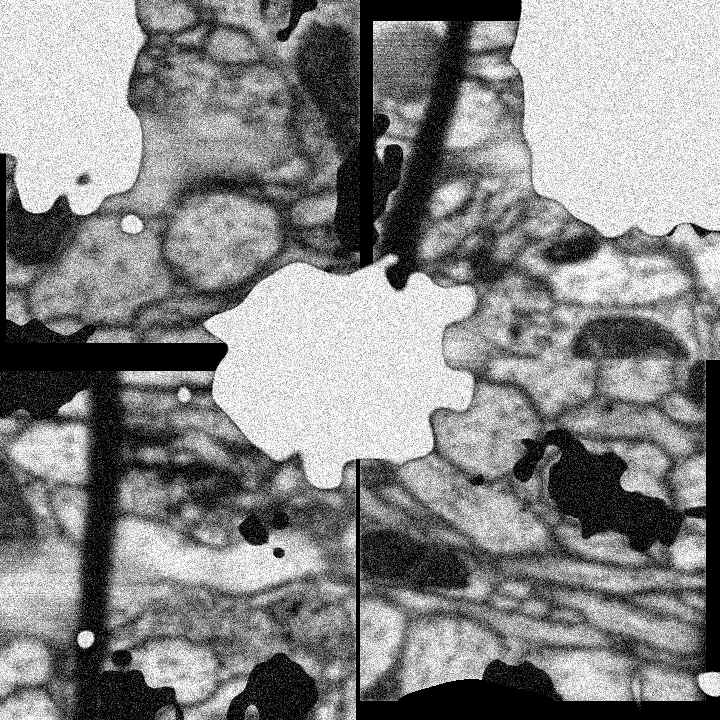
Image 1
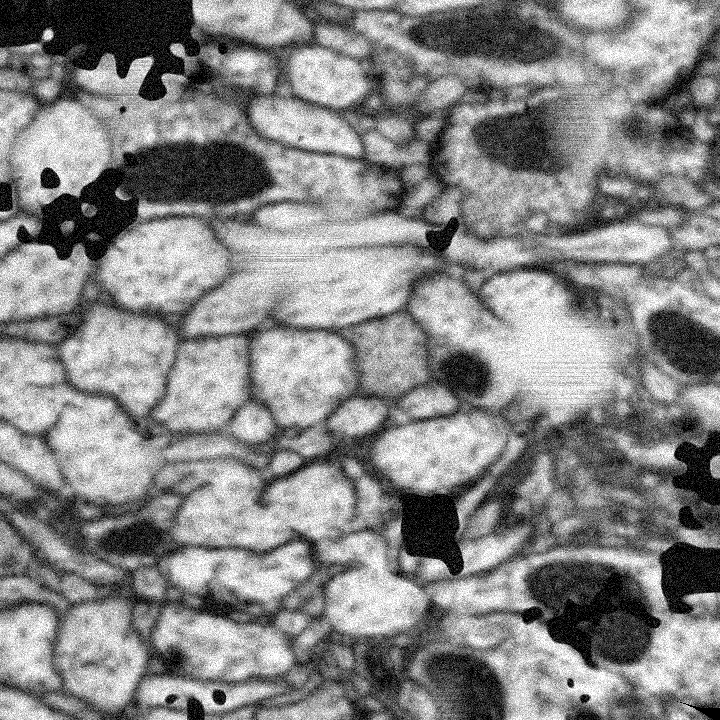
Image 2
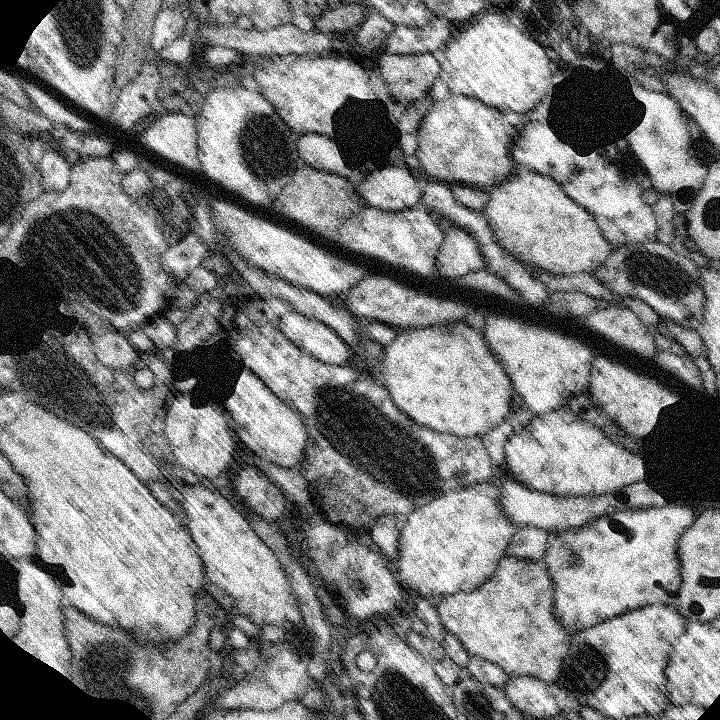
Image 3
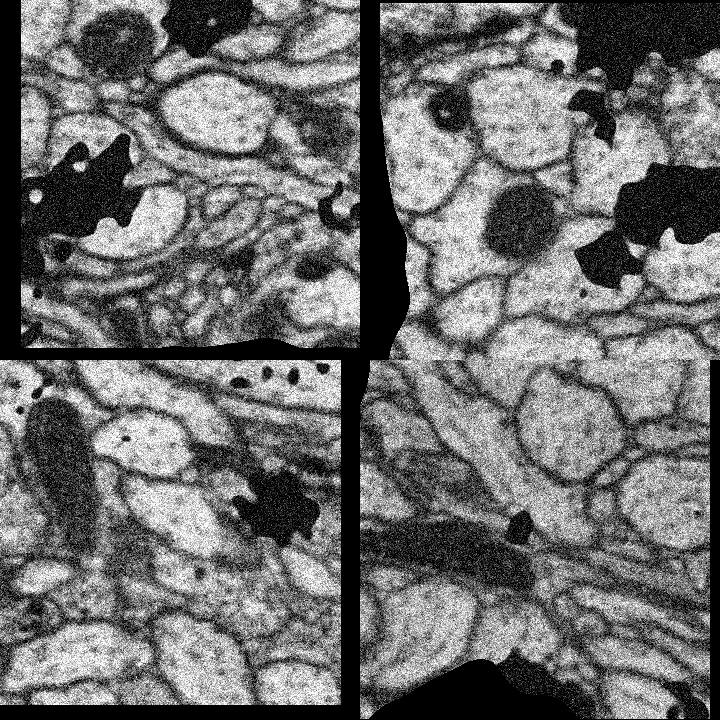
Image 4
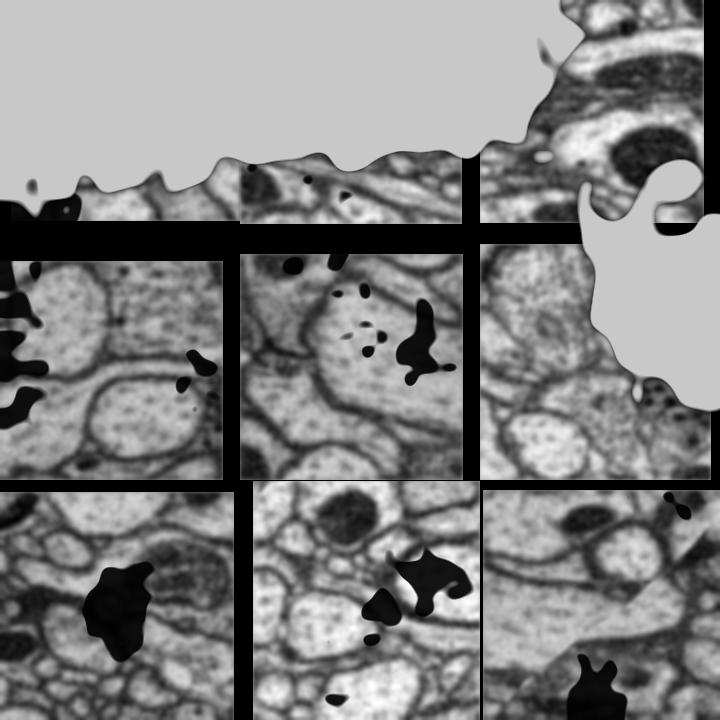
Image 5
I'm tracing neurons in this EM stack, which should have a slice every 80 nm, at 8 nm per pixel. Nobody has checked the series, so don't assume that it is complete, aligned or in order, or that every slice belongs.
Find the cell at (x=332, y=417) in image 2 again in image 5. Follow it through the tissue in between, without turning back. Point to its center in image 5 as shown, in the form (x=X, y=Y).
(x=468, y=520)

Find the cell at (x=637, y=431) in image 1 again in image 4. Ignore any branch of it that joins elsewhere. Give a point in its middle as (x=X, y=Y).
(x=665, y=435)

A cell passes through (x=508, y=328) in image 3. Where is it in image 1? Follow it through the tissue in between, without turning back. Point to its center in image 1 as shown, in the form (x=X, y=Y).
(x=555, y=362)

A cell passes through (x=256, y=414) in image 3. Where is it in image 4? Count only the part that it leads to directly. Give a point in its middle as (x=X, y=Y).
(x=176, y=512)

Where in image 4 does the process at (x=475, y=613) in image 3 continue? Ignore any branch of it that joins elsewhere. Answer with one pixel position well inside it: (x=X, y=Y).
(x=528, y=118)

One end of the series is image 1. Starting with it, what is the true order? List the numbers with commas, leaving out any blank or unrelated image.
1, 4, 5, 2, 3

